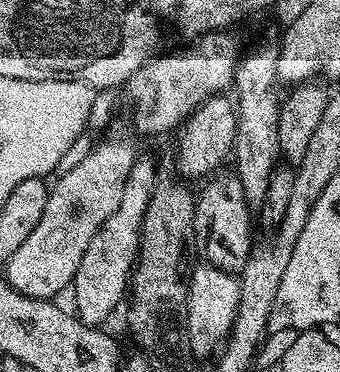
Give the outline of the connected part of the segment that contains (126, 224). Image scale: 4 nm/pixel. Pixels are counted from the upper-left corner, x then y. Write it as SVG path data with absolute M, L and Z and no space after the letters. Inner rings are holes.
M141 154L134 161L130 169L130 177L126 179L126 186L122 189L122 201L118 201L118 209L106 217L102 229L94 233L94 241L90 241L90 249L82 256L82 265L78 265L76 278L70 284L70 295L76 298L74 314L81 319L87 327L100 327L112 315L112 310L120 303L120 298L125 298L130 287L130 280L140 254L140 234L142 233L142 221L146 217L146 205L150 205L150 197L156 188L158 170L156 163L150 156Z

